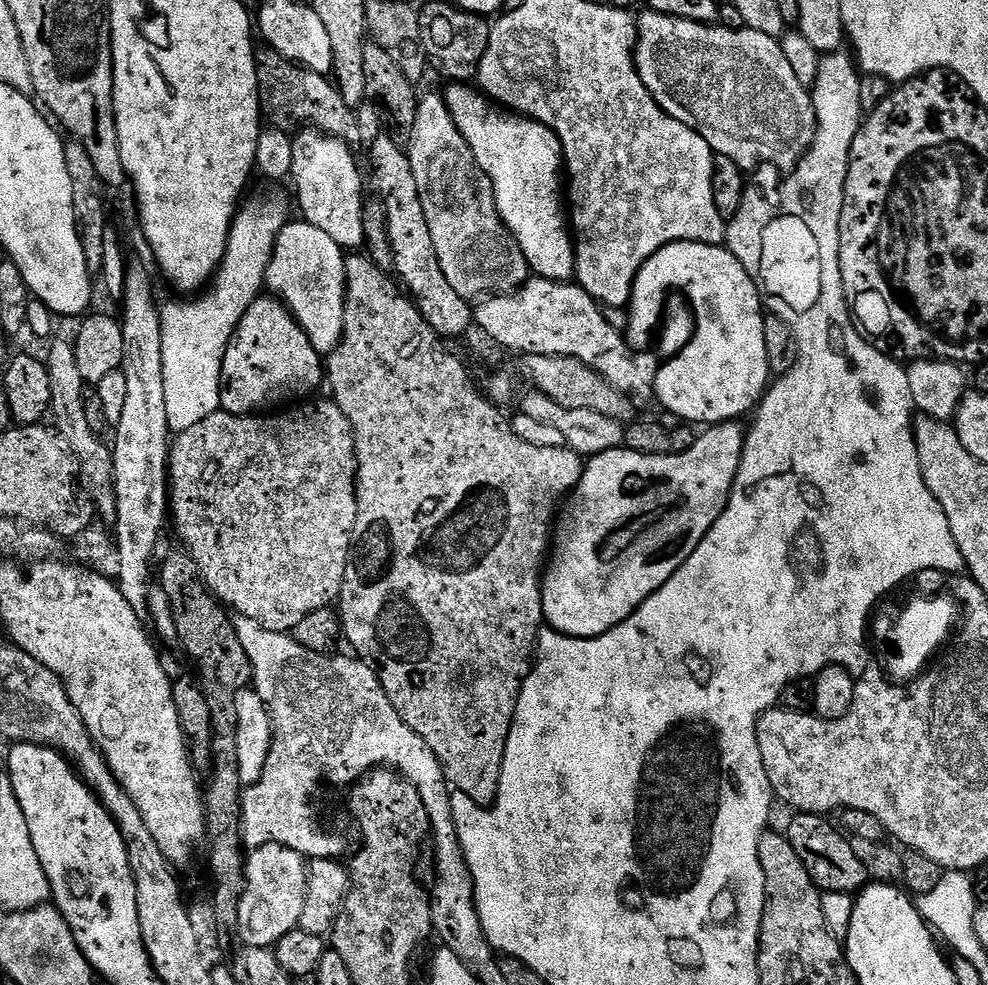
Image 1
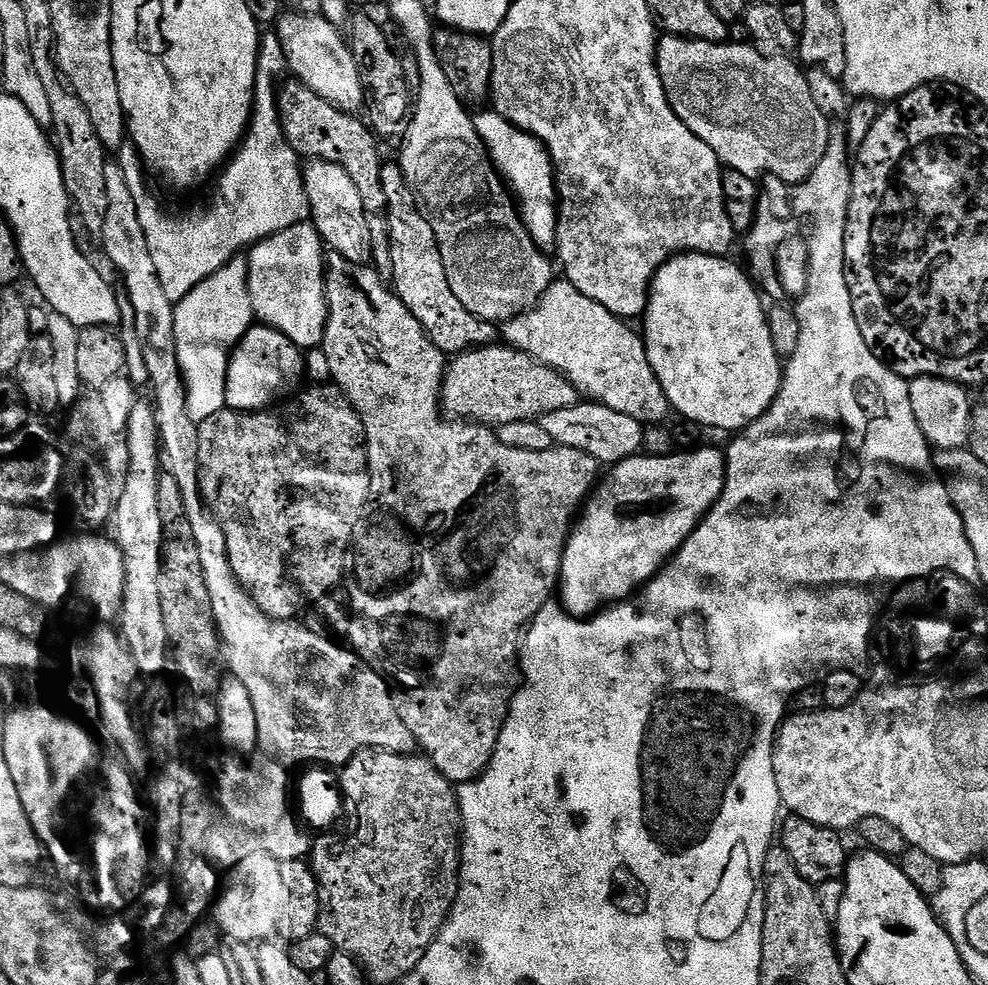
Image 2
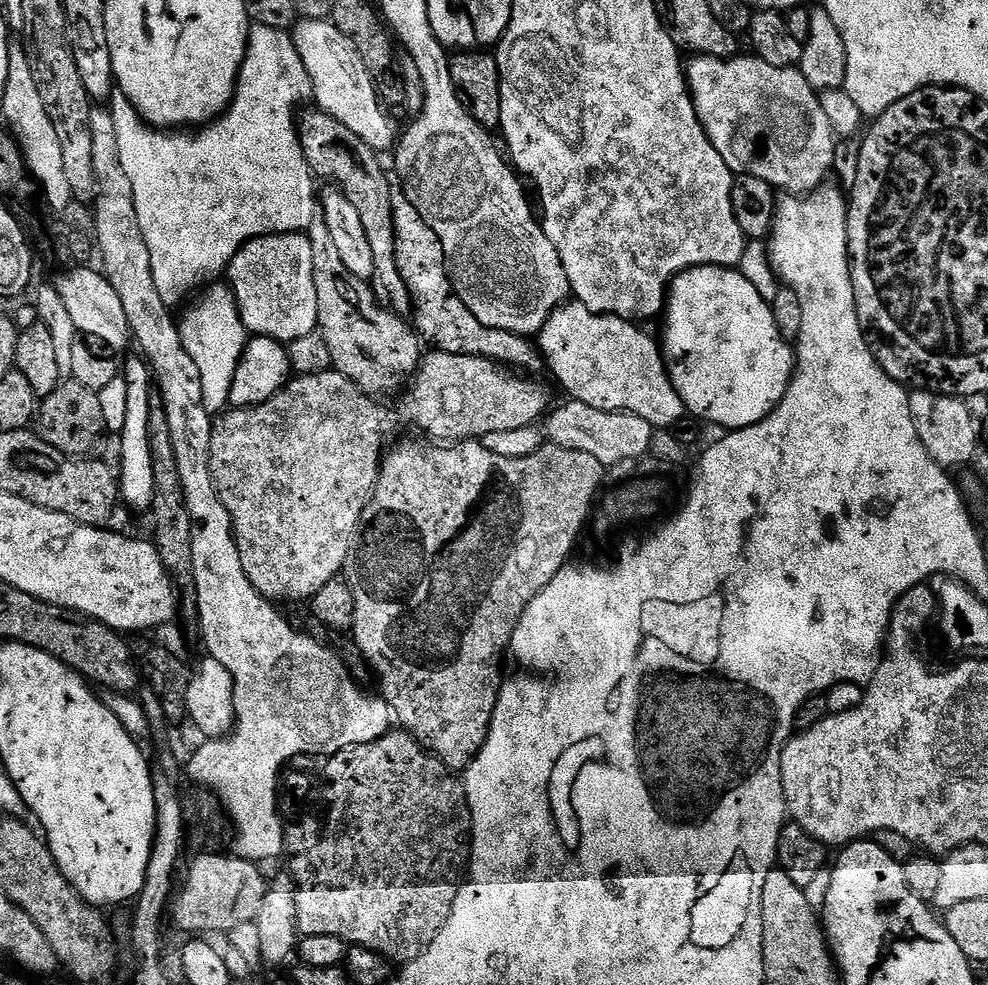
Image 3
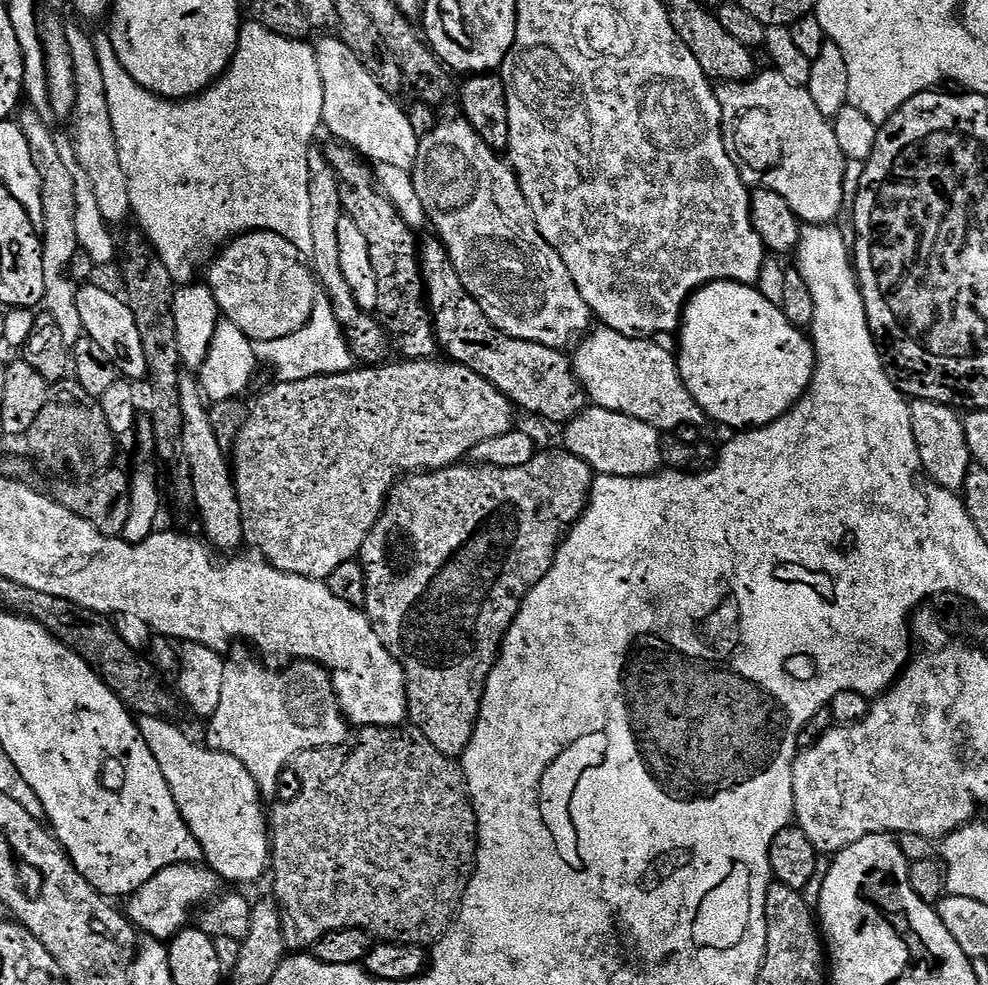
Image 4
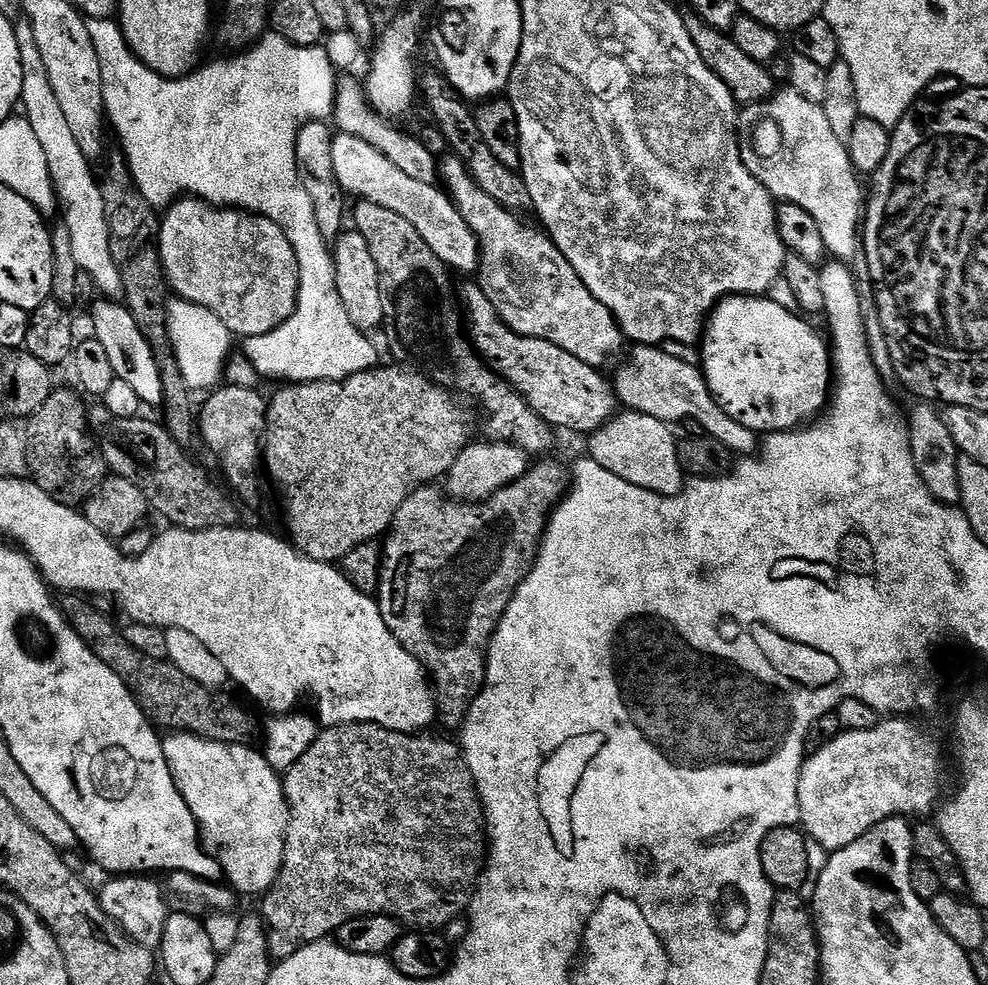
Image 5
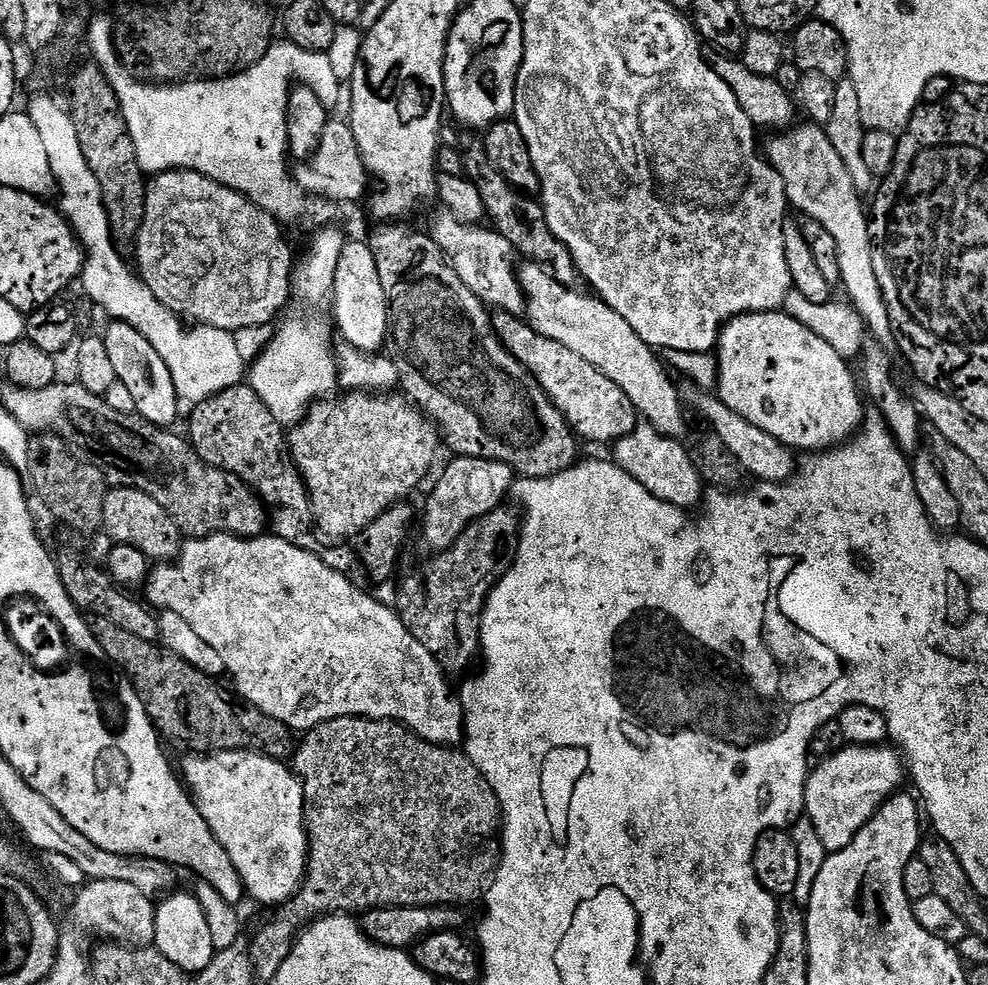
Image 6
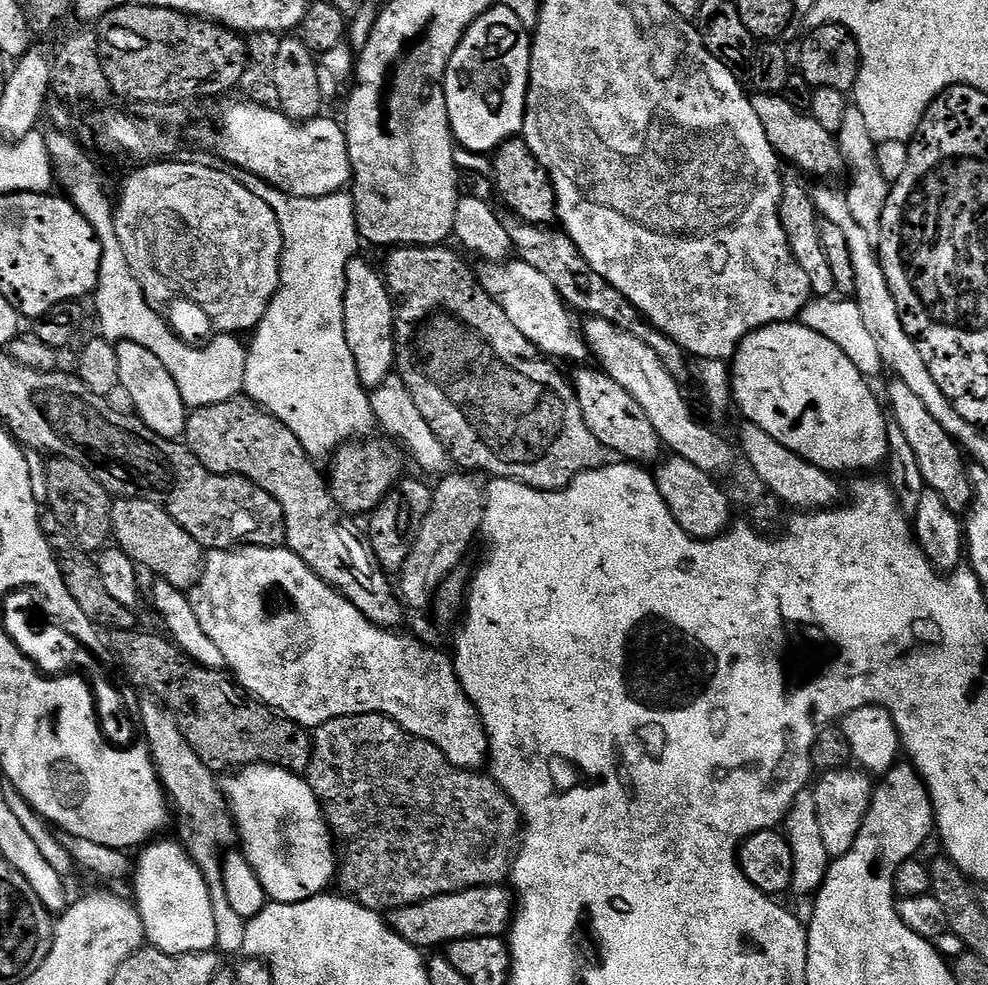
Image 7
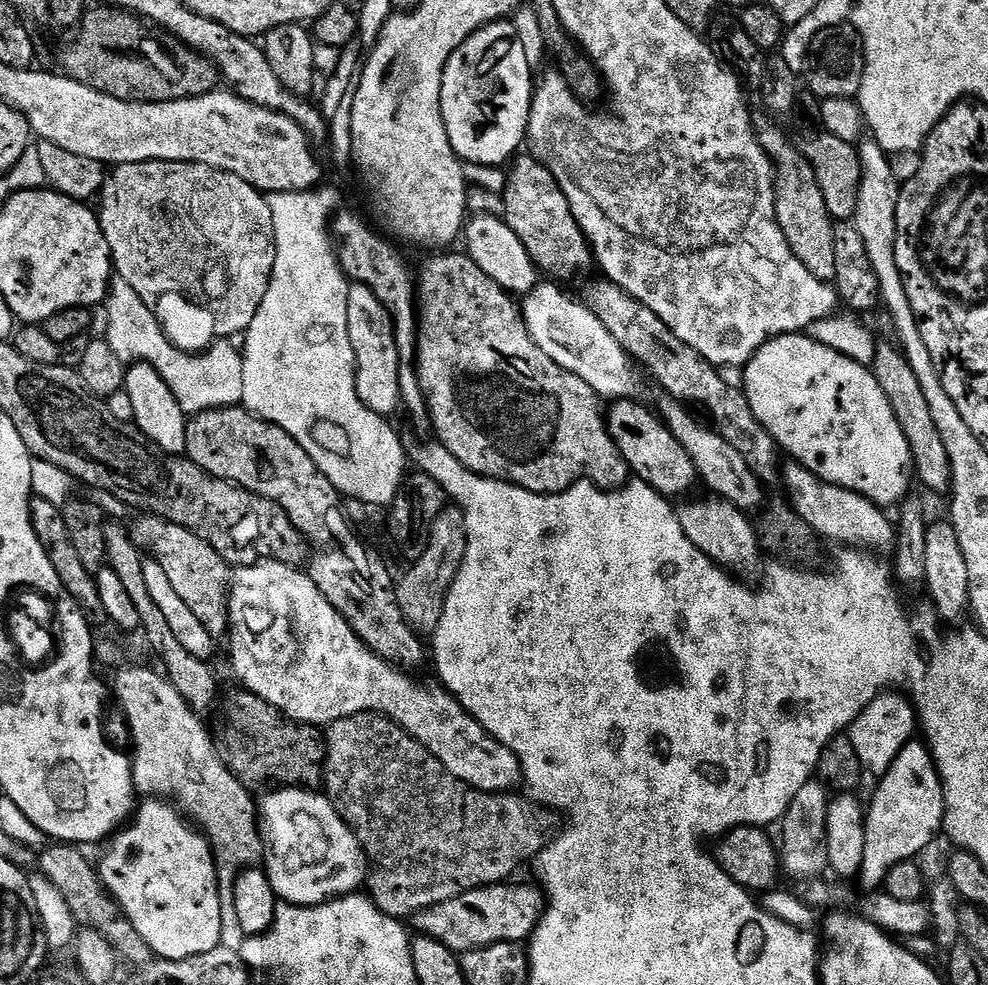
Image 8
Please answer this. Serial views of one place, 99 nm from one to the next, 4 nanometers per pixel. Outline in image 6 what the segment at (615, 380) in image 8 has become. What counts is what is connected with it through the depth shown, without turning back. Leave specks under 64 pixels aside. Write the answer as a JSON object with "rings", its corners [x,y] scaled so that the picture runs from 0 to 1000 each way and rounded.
{"rings":[[[452,213],[445,216],[437,223],[435,239],[439,247],[445,251],[453,268],[480,294],[480,298],[491,311],[498,315],[515,317],[517,321],[526,321],[531,316],[530,295],[526,292],[526,282],[523,269],[518,269],[520,257],[516,246],[508,242],[497,230],[469,227],[460,221]]]}

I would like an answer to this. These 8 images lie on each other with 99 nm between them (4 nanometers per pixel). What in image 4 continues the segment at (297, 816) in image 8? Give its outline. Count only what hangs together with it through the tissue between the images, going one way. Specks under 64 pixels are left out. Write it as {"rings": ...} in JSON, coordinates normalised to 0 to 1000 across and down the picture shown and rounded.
{"rings":[[[143,727],[140,734],[192,847],[206,865],[205,876],[227,895],[259,893],[266,885],[268,888],[273,881],[273,832],[253,782],[233,765],[197,755],[165,727]]]}

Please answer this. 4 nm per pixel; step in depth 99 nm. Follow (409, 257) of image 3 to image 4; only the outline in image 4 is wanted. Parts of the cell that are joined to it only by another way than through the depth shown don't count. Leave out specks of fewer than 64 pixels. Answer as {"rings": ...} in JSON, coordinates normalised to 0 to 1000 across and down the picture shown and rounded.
{"rings":[[[443,242],[437,244],[426,243],[423,248],[425,257],[425,277],[429,280],[429,293],[433,295],[433,312],[437,315],[437,329],[441,332],[442,350],[450,357],[454,366],[470,370],[480,380],[492,384],[512,404],[517,406],[523,415],[531,414],[551,426],[560,426],[566,432],[574,431],[585,419],[590,418],[593,413],[593,401],[590,391],[578,364],[571,362],[572,358],[565,353],[549,351],[545,347],[532,347],[524,343],[516,343],[508,335],[504,335],[488,319],[488,311],[476,303],[472,290],[468,290],[468,282],[464,282],[464,274],[460,274],[460,266],[455,266],[455,258],[451,250]]]}

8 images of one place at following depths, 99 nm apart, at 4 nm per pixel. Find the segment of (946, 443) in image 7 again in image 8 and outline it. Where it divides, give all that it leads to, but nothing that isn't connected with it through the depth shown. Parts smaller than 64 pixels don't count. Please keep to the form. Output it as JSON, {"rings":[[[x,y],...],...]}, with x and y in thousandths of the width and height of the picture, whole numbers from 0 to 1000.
{"rings":[[[888,348],[887,358],[882,368],[882,376],[889,392],[893,392],[893,400],[901,408],[901,416],[913,432],[913,441],[917,443],[917,453],[921,453],[923,473],[926,486],[931,486],[943,499],[959,501],[964,493],[964,478],[957,461],[957,453],[953,453],[953,445],[949,441],[949,432],[945,432],[945,424],[941,421],[941,412],[933,401],[933,391],[921,376],[921,368],[906,348]]]}

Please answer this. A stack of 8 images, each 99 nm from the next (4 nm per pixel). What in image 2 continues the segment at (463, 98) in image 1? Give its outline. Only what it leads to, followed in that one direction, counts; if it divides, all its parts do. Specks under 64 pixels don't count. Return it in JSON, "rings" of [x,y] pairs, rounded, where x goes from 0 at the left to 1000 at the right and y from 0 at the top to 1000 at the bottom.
{"rings":[[[500,112],[494,114],[483,113],[480,121],[482,131],[488,144],[494,150],[494,159],[502,169],[502,174],[512,184],[521,206],[524,208],[526,222],[534,230],[544,251],[548,254],[559,254],[563,250],[563,176],[559,169],[559,161],[544,138],[529,134],[520,128],[508,116]]]}

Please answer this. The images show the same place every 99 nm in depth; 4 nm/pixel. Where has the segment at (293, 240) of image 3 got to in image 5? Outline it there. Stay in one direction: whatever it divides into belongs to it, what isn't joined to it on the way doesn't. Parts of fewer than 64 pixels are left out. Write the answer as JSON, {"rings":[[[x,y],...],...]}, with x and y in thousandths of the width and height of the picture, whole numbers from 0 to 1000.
{"rings":[[[183,201],[170,208],[161,224],[160,249],[171,293],[181,304],[209,311],[209,315],[229,327],[236,342],[268,341],[298,319],[302,303],[302,266],[298,262],[298,250],[294,250],[289,238],[285,238],[273,221],[242,211],[220,211],[206,203]]]}

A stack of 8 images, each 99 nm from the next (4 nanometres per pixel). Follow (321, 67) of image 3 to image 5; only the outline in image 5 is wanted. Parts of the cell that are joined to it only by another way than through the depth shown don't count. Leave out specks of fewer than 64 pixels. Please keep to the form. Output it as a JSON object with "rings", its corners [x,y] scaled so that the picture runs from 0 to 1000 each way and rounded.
{"rings":[[[345,80],[340,86],[340,108],[338,111],[339,129],[343,133],[350,136],[358,136],[358,140],[366,140],[366,144],[374,144],[374,148],[379,148],[383,152],[387,152],[387,156],[391,156],[391,160],[395,160],[395,164],[399,164],[399,169],[404,169],[411,177],[415,177],[415,181],[421,182],[423,185],[431,185],[432,187],[441,187],[443,183],[443,162],[442,159],[436,158],[431,154],[427,145],[422,142],[420,137],[412,138],[409,134],[404,134],[401,128],[398,128],[388,118],[383,117],[372,104],[371,97],[365,82]]]}

